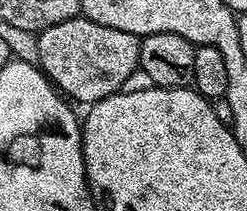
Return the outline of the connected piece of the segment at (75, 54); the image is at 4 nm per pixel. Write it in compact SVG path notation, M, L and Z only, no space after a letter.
M76 17L49 25L49 29L38 33L37 40L38 66L52 84L76 104L90 105L116 95L130 84L127 82L131 74L139 71L140 36L125 29L109 29L109 25L97 25L92 19Z

